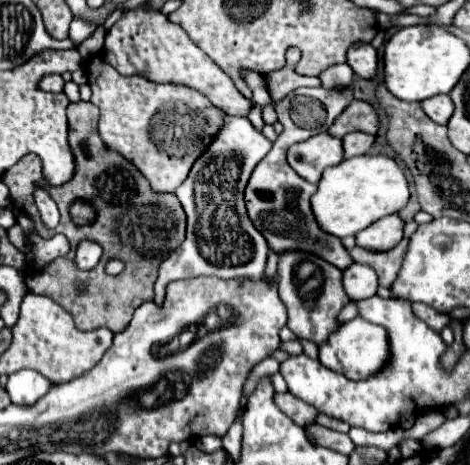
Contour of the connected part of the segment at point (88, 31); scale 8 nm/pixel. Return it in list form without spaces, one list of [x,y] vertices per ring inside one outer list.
[[[74,17],[72,27],[70,27],[70,39],[74,41],[84,41],[88,35],[92,35],[96,29],[100,27],[100,23],[88,21],[84,17]]]

